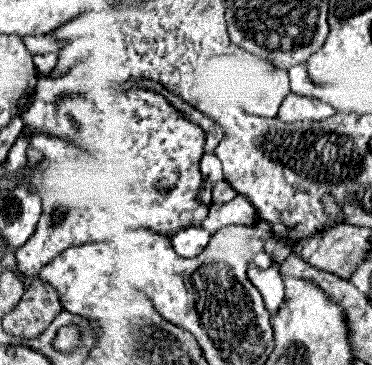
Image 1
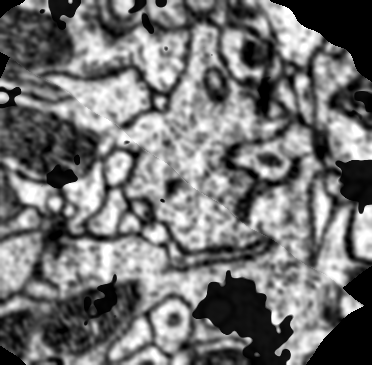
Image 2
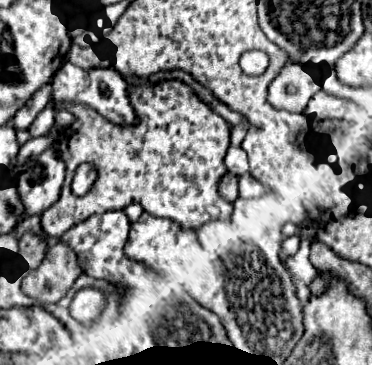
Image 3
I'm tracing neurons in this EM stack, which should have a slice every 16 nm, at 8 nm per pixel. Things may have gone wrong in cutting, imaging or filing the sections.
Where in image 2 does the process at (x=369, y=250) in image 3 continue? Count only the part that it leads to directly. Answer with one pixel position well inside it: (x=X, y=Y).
(x=12, y=261)

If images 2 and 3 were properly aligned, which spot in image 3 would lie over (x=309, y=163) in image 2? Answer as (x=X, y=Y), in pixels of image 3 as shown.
(x=79, y=57)

